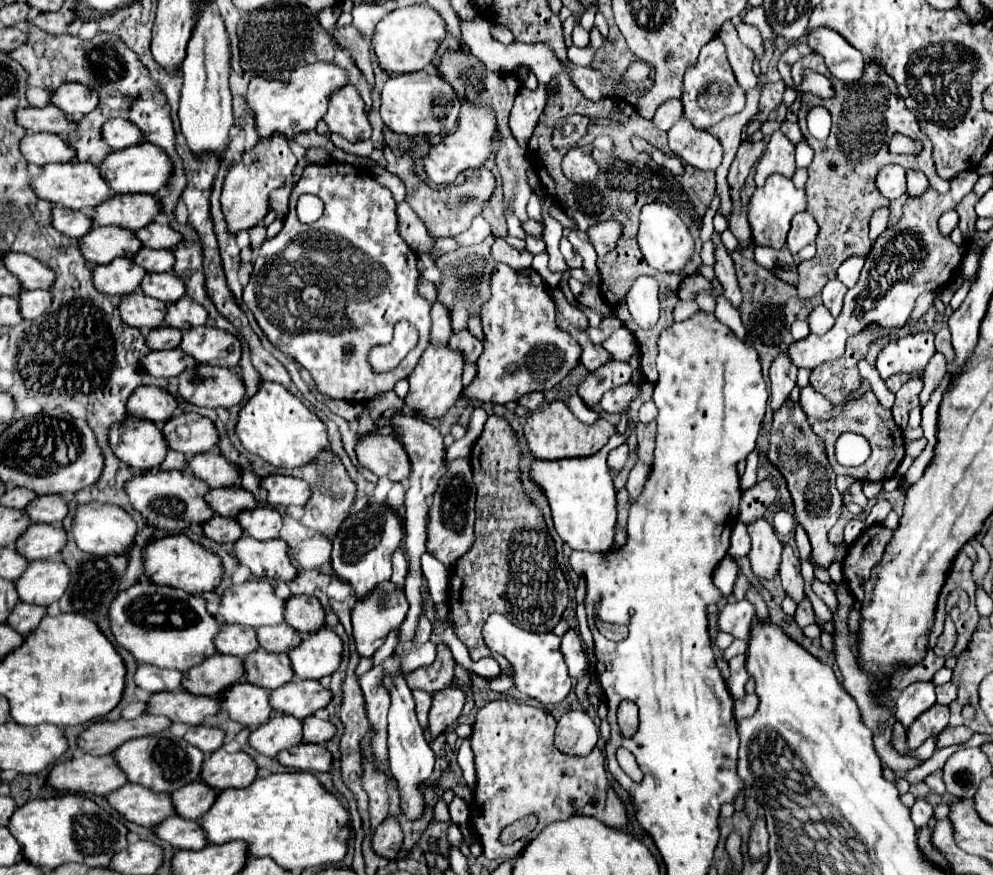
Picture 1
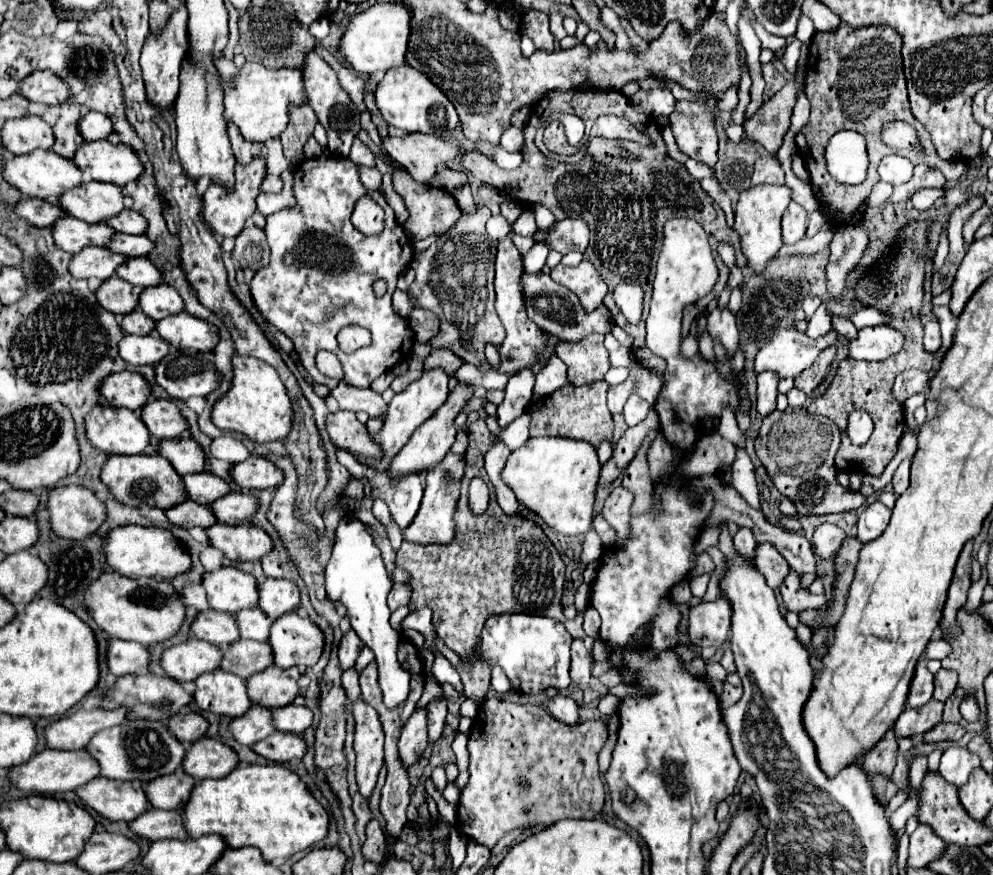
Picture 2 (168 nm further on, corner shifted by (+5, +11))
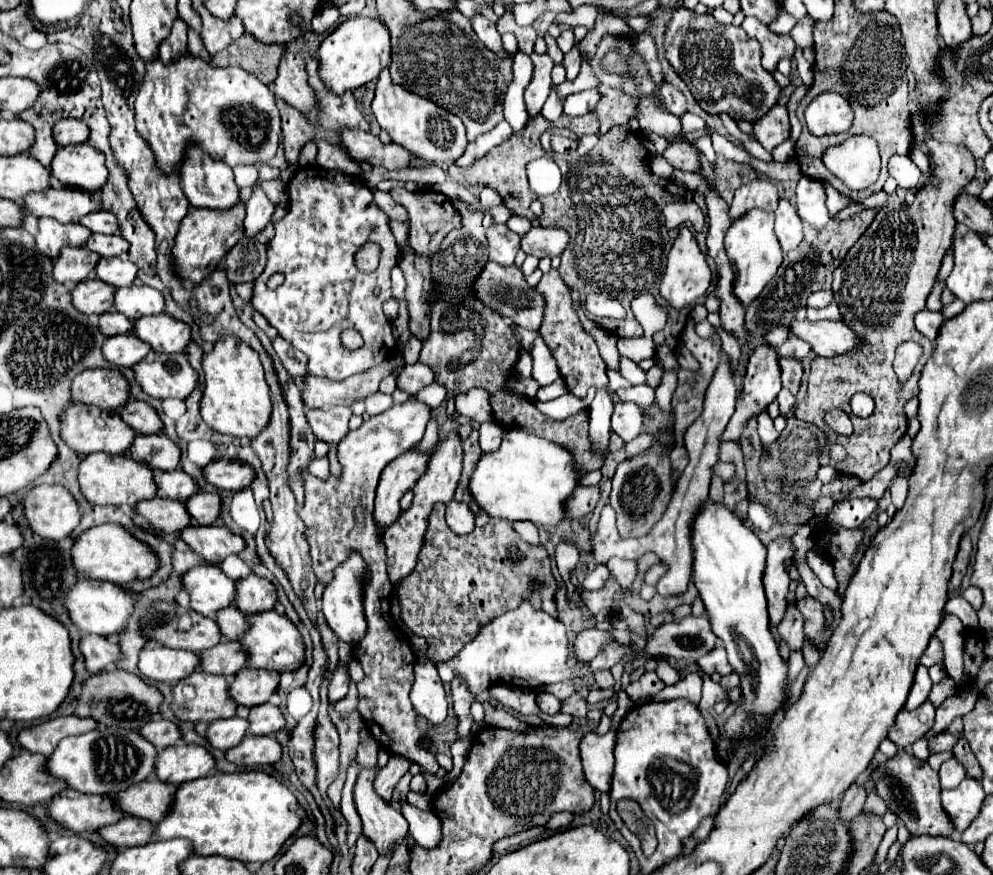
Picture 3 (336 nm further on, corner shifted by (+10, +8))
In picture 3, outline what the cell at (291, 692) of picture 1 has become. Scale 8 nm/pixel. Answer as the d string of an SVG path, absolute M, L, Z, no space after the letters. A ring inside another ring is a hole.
M245 667L235 675L235 681L229 687L231 697L245 707L267 703L269 697L279 689L279 677L281 675L275 671Z

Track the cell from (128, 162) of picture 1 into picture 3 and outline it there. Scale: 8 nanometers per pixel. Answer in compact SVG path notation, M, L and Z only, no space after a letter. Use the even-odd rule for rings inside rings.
M89 143L59 147L51 163L57 181L69 187L83 187L85 191L101 191L107 183L109 171L105 167L105 155Z

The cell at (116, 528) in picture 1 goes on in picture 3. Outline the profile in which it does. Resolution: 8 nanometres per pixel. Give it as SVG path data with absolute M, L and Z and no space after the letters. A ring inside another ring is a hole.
M37 485L23 499L31 529L43 539L65 539L81 521L75 497L61 485Z

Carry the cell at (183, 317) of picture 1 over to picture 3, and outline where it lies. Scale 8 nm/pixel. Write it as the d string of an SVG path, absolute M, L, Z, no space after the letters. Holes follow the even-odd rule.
M133 285L117 289L115 293L115 311L127 315L129 319L139 319L145 315L159 315L165 311L163 295L147 285Z

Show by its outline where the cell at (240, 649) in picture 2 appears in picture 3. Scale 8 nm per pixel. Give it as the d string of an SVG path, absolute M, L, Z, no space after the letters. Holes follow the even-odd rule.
M223 639L219 645L213 647L213 651L201 653L201 669L213 675L223 675L229 681L245 665L247 665L247 655L239 641Z

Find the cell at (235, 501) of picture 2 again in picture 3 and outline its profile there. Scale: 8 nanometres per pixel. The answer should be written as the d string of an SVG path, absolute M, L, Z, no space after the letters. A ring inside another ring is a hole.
M199 491L189 499L187 511L197 525L213 525L219 521L221 515L221 497L217 493Z

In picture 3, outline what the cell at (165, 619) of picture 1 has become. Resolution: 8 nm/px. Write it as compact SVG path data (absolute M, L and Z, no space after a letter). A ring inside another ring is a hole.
M81 577L75 587L67 593L67 603L71 621L81 629L81 633L95 633L95 635L121 635L127 627L127 619L135 611L135 597L133 593L125 591L123 587L111 581L97 581Z

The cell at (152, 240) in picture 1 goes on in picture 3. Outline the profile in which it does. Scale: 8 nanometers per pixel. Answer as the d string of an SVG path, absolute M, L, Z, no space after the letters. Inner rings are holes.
M97 211L95 215L85 215L85 219L79 221L81 225L85 225L87 229L91 229L93 233L107 233L107 235L115 235L119 233L119 223L113 211Z

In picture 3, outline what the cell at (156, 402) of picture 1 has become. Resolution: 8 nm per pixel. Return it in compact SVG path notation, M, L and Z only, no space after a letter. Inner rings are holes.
M87 369L73 379L71 395L85 405L119 411L131 399L131 387L115 369Z

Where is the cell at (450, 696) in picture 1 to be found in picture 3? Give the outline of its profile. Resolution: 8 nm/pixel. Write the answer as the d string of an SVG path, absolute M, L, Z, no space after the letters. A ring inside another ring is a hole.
M391 755L389 763L379 769L377 777L375 777L375 791L385 799L385 801L391 801L391 793L395 789L395 785L399 783L399 779L409 771L411 767L411 761L407 757L401 757L401 755Z

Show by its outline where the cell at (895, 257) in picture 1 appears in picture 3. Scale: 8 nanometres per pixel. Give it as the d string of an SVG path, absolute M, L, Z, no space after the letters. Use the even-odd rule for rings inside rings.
M763 343L759 345L751 357L749 357L749 365L747 365L747 375L745 375L745 383L743 383L743 393L737 399L737 409L733 413L733 417L729 419L729 425L725 427L725 431L721 435L721 442L737 441L741 436L741 429L745 425L745 421L749 417L757 417L759 411L763 411L781 391L781 369L779 369L779 355L775 351L775 347Z

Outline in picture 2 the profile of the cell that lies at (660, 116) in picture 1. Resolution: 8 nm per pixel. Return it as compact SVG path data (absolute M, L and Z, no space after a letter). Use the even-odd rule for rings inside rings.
M665 126L661 131L662 137L664 138L664 142L667 146L667 154L674 160L679 163L685 164L685 162L689 159L688 156L682 154L680 152L678 145L676 144L676 140L673 136L672 130L670 127Z

